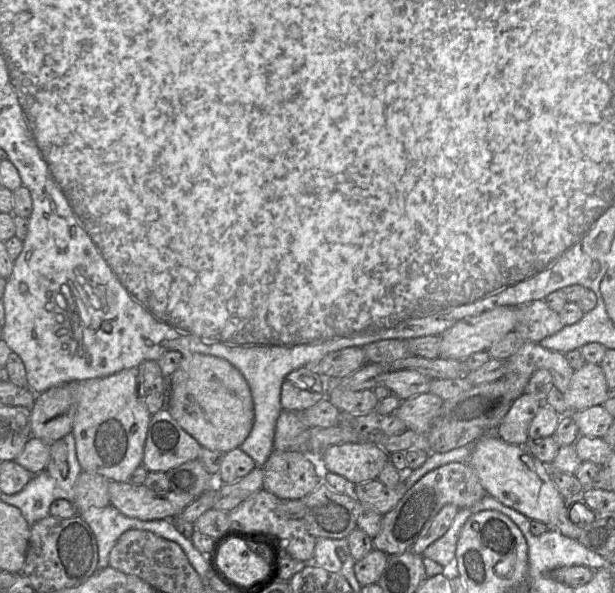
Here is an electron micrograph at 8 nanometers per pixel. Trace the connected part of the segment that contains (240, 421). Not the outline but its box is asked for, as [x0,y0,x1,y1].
[165,355,254,453]

